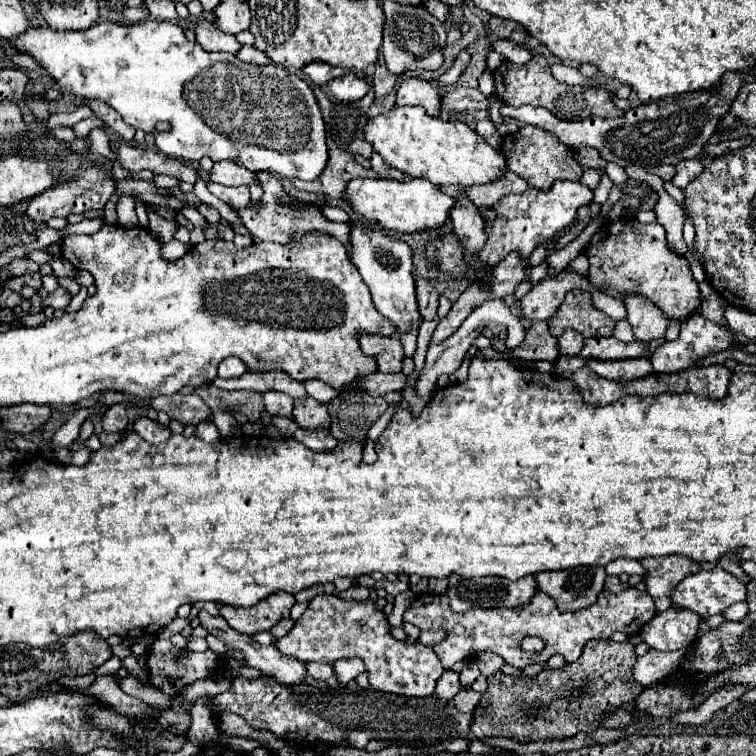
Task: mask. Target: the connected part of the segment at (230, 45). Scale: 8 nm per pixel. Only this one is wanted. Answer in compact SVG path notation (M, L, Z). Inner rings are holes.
M197 21L195 25L195 35L197 35L197 43L201 47L205 47L207 51L225 51L225 53L237 53L241 49L241 45L237 43L237 39L233 35L227 35L223 31L217 29L215 23L211 21Z

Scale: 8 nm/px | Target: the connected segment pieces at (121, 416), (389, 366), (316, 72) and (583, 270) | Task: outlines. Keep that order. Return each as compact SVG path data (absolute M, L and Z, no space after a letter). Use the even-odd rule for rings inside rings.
M111 407L111 411L105 411L103 415L103 429L109 433L123 431L127 427L129 419L125 413L125 407Z
M359 333L359 347L365 355L373 355L381 373L397 373L401 371L403 347L395 335L367 335Z
M321 61L309 63L303 71L309 75L309 79L311 79L315 85L329 83L329 77L331 77L331 79L335 79L335 77L339 77L339 75L345 75L345 73L347 73L347 69L341 69L341 67L329 65L329 63L321 63Z
M580 254L568 264L567 268L573 269L573 271L577 271L577 273L581 275L588 276L588 269L589 269L588 259L584 254Z

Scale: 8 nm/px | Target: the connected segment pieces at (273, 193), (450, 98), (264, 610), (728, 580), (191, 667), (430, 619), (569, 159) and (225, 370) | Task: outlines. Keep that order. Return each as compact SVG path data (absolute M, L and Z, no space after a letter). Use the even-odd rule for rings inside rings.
M259 173L259 179L263 183L263 197L261 197L261 205L255 207L253 203L249 203L245 209L239 211L243 225L249 229L251 237L255 241L275 241L275 243L295 243L295 239L299 239L299 235L307 235L307 231L327 231L327 235L335 235L335 239L339 239L345 247L351 247L351 227L347 223L335 223L329 221L321 209L311 203L311 207L307 207L307 211L291 211L291 207L283 207L283 203L279 203L279 191L285 191L285 187L279 183L279 179L271 173Z
M453 89L443 97L443 115L457 109L489 109L489 99L479 89Z
M277 591L275 595L269 595L267 599L259 601L253 607L223 605L219 613L235 631L255 635L261 631L269 631L277 621L287 619L293 605L295 599L291 593Z
M715 567L713 571L699 571L685 577L671 595L675 607L685 607L701 617L723 613L729 605L745 601L747 585L735 575Z
M157 639L147 653L149 683L165 691L167 695L177 695L183 685L197 679L209 677L213 669L219 669L217 655L213 651L193 653L189 649L177 649L169 639Z
M629 587L621 593L601 591L597 601L583 611L567 611L561 613L555 599L537 591L531 603L523 609L471 609L465 613L453 613L449 609L447 595L417 595L411 607L405 611L403 621L415 625L421 631L445 629L447 637L441 643L435 643L435 653L441 659L445 669L451 669L453 663L473 657L479 651L493 651L501 655L513 667L525 667L529 663L545 665L549 657L555 653L563 655L565 661L575 661L585 643L589 639L609 639L615 631L623 631L627 635L635 635L651 617L655 615L655 603L647 591L639 591L637 587ZM525 637L543 639L545 647L539 653L527 653L521 649L521 641Z
M527 125L527 127L521 127L517 133L505 135L501 151L507 159L507 167L519 177L523 177L529 183L529 187L535 187L539 191L551 189L555 181L565 181L565 179L579 181L583 173L581 165L573 157L573 149L567 147L565 143L559 143L559 139L555 139L553 135L547 135L547 131L539 127Z
M227 357L223 359L223 363L219 363L219 377L239 377L245 371L245 363L235 359L235 357Z

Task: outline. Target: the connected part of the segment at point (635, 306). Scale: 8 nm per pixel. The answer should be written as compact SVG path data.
M627 295L627 299L623 299L623 305L627 309L627 317L633 327L635 339L641 341L663 337L665 329L673 321L667 319L667 315L663 315L663 311L655 307L655 303L647 303L647 299L639 299L639 295Z

